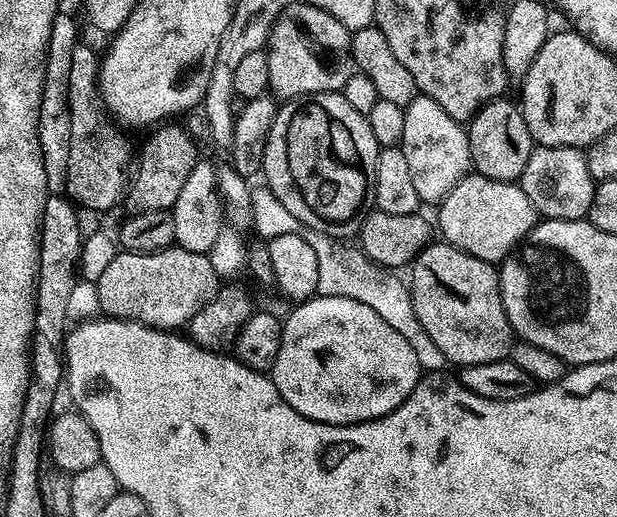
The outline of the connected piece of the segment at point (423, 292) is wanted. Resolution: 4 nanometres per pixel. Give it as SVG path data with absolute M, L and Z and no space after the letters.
M430 243L408 266L407 284L415 313L450 366L504 361L513 352L515 334L501 298L496 264L475 259L448 243Z

